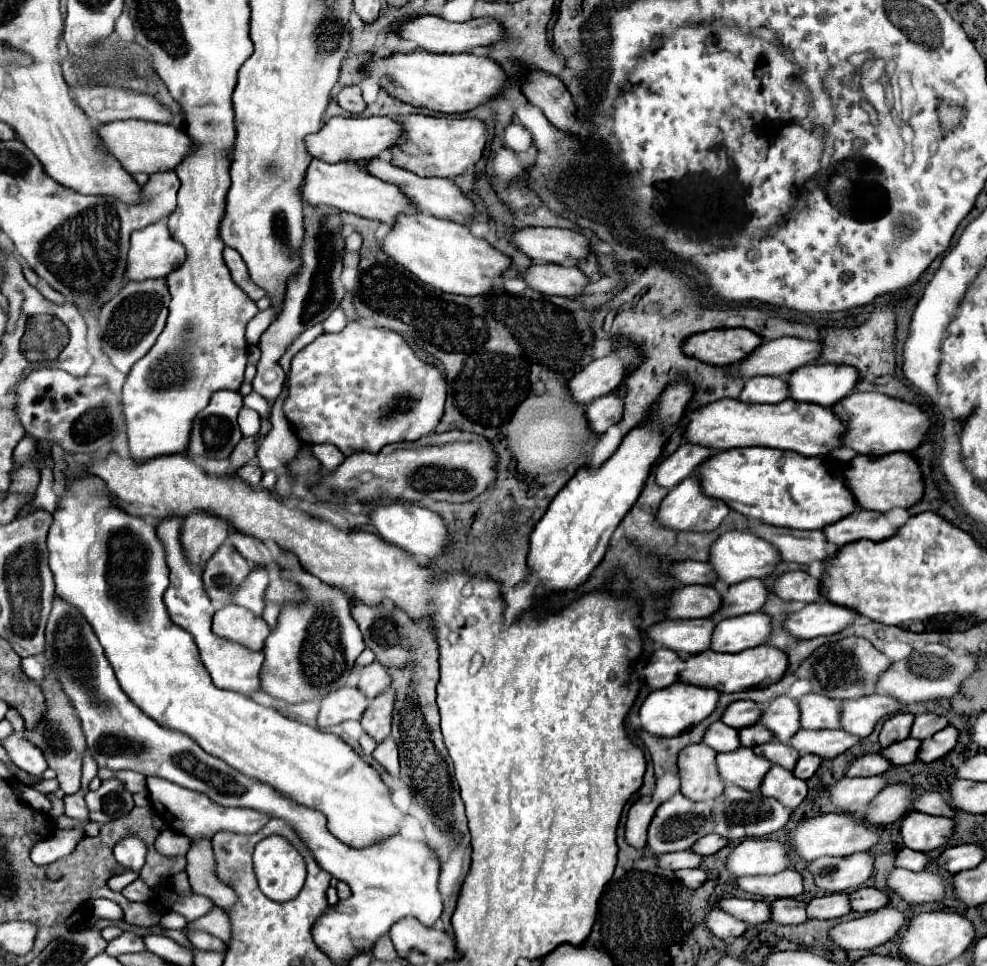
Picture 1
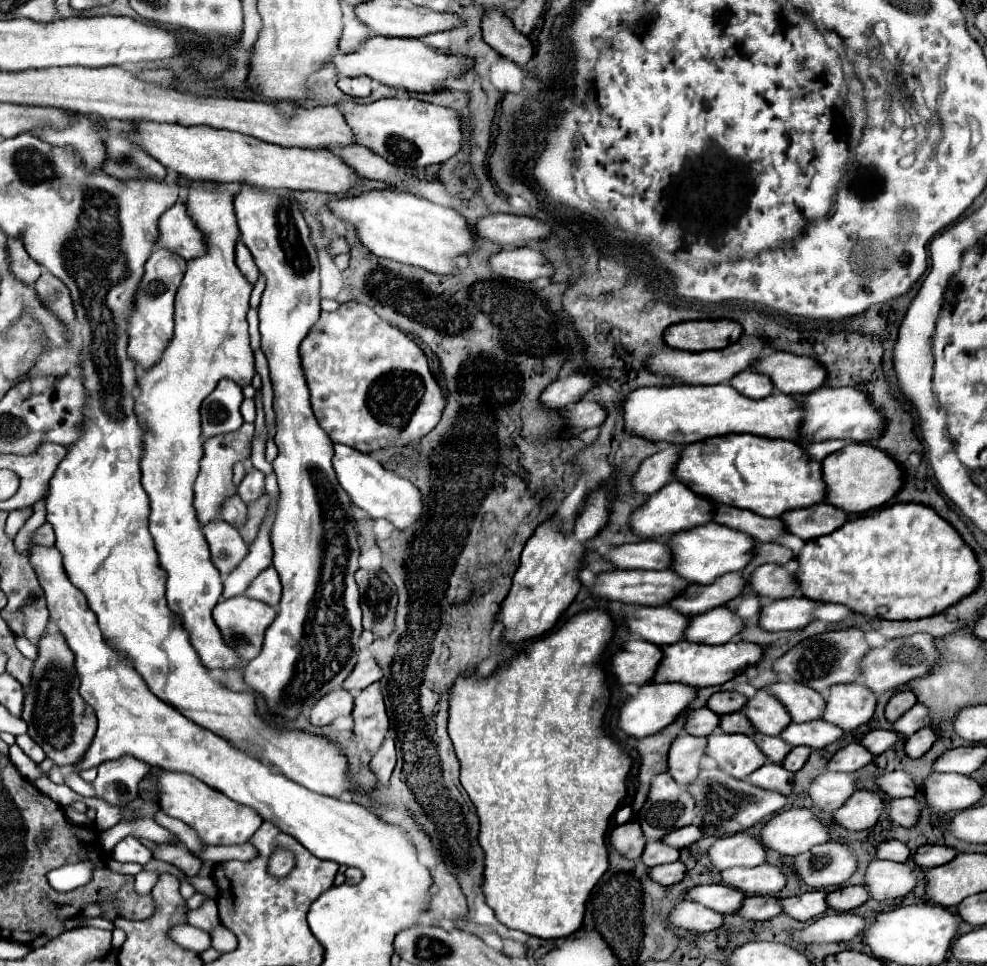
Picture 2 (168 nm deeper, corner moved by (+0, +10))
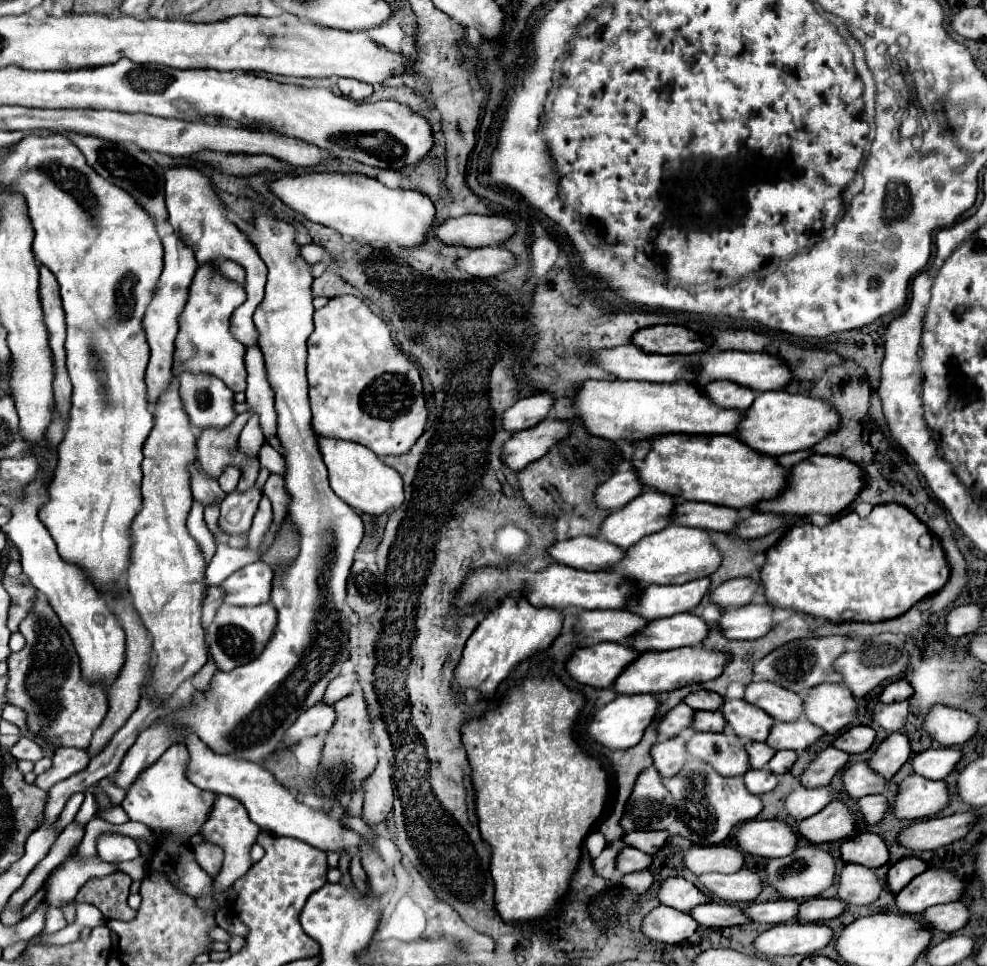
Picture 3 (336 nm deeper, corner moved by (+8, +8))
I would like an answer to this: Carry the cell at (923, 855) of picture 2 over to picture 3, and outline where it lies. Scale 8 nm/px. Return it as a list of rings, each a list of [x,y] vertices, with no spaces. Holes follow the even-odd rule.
[[[903,857],[901,861],[897,861],[889,873],[887,873],[887,883],[889,889],[893,893],[899,893],[913,877],[917,877],[919,873],[923,873],[929,865],[921,859],[921,857]]]

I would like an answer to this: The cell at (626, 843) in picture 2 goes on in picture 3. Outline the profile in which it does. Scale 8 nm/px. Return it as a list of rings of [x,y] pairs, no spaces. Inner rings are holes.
[[[609,843],[601,855],[597,859],[593,859],[593,867],[595,871],[599,871],[599,875],[603,875],[605,879],[611,879],[615,875],[615,861],[617,861],[619,849],[615,843]]]

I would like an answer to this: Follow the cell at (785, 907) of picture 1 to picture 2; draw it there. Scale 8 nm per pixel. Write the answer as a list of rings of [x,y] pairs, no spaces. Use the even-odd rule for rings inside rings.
[[[745,897],[741,909],[737,909],[735,915],[747,919],[747,921],[767,921],[781,913],[779,901],[775,897]]]

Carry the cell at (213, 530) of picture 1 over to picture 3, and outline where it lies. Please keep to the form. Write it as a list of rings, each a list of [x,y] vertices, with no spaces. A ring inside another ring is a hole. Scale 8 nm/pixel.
[[[249,413],[237,415],[235,423],[223,431],[201,431],[199,443],[197,443],[197,463],[201,471],[211,477],[219,479],[223,469],[227,465],[239,466],[242,476],[237,486],[237,490],[245,491],[252,487],[257,479],[260,470],[260,463],[257,457],[247,457],[245,453],[237,451],[237,439],[241,427],[247,423]]]

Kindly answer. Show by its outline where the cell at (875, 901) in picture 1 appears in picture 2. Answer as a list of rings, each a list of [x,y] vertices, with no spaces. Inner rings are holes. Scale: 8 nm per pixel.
[[[855,885],[855,887],[841,887],[837,891],[827,893],[827,905],[833,911],[851,911],[859,905],[863,905],[869,899],[867,891],[863,885]]]

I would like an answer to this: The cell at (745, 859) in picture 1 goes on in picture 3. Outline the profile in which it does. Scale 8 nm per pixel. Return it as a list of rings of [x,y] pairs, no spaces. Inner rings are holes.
[[[695,845],[685,851],[685,865],[695,875],[703,873],[735,873],[745,865],[745,855],[729,845]]]

